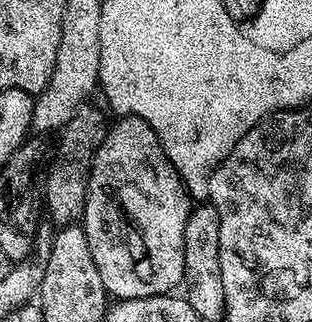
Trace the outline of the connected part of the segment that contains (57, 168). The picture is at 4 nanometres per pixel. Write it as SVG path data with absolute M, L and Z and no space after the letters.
M78 104L73 110L71 119L62 129L59 130L61 137L57 141L57 154L53 157L53 162L49 165L49 174L43 177L43 205L47 210L47 217L54 221L54 226L76 225L84 218L85 200L89 194L89 172L93 166L93 160L97 154L97 148L103 143L107 120L93 105Z

